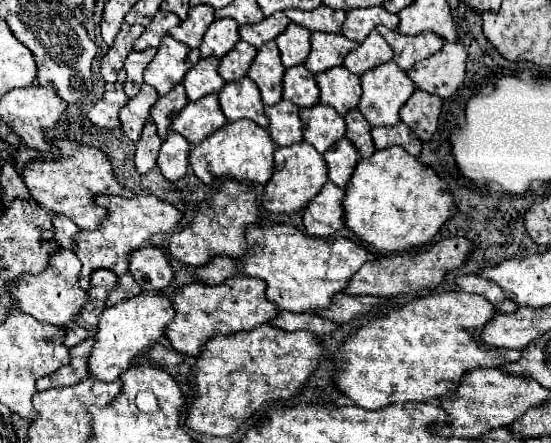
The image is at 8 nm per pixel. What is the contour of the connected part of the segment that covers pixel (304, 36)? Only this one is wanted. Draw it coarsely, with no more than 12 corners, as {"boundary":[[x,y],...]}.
{"boundary":[[288,24],[276,38],[284,68],[310,54],[310,32]]}

